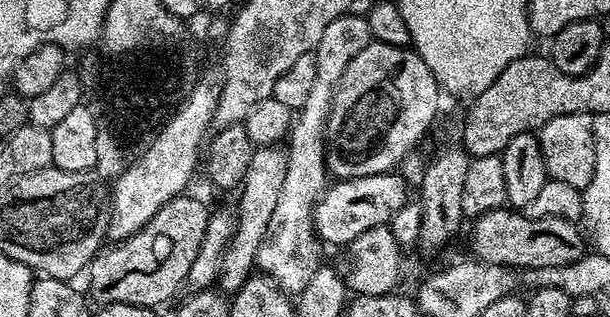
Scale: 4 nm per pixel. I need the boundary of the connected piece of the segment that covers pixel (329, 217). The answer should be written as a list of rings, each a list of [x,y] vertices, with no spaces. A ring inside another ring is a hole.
[[[400,173],[354,177],[333,182],[316,203],[312,219],[316,222],[316,234],[325,244],[341,243],[347,245],[366,229],[391,224],[394,213],[409,202],[408,187]]]

